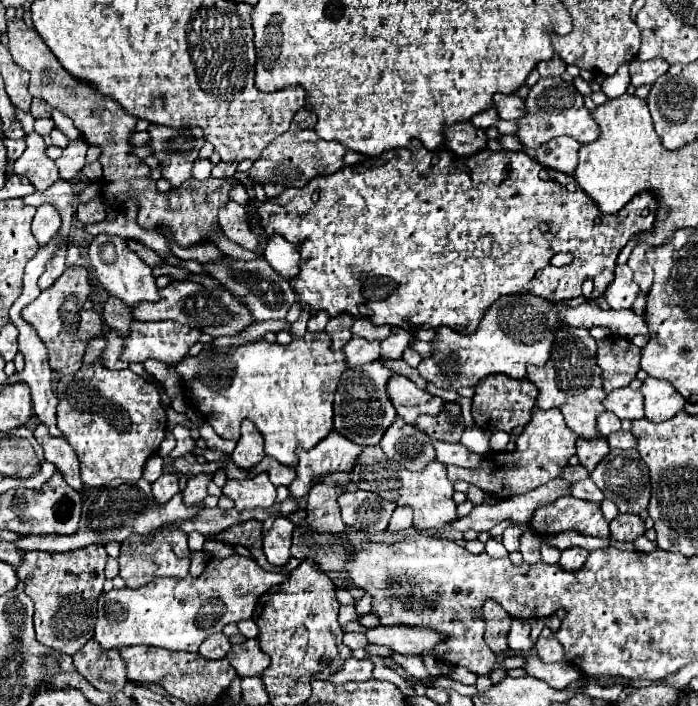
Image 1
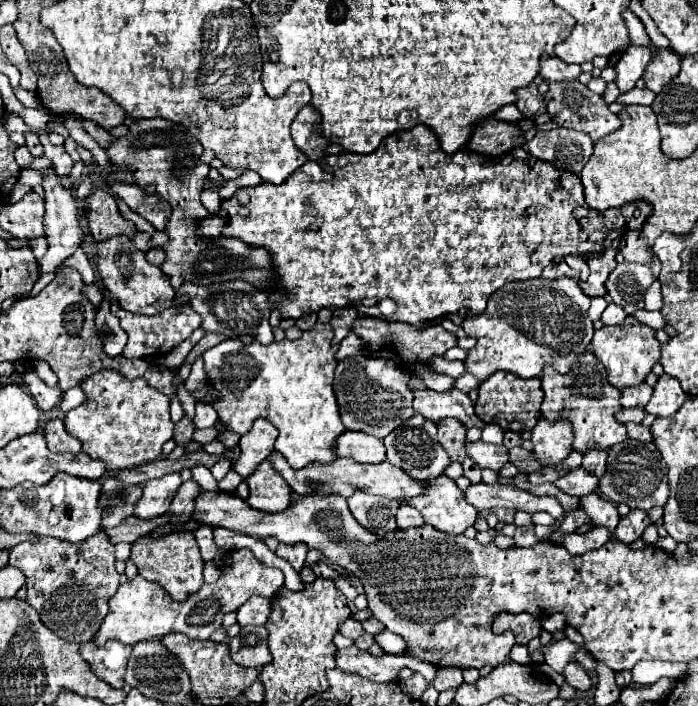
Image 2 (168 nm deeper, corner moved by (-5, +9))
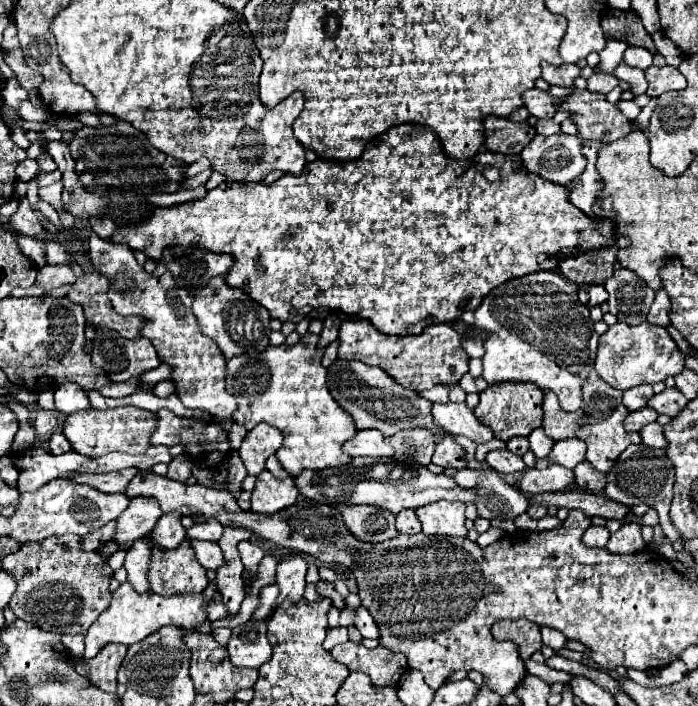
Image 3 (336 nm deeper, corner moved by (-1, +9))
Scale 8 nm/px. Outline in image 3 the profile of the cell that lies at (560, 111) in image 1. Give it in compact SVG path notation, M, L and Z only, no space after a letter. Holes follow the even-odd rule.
M572 89L568 101L558 103L558 109L572 111L572 121L578 125L578 135L582 139L612 143L634 129L634 121L630 121L616 105L608 103L604 95L590 93L588 89Z

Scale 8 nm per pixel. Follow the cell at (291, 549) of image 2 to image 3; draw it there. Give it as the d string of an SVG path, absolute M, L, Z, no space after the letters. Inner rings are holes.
M286 555L278 561L278 573L276 573L276 583L280 587L280 595L276 603L280 605L282 601L296 603L304 595L306 587L306 561L300 555Z

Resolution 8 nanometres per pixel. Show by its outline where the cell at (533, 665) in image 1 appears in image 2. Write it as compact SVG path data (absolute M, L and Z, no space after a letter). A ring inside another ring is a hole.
M572 661L564 667L564 677L566 677L566 683L572 685L574 689L590 689L592 687L592 681L590 681L590 675L580 667L578 661Z

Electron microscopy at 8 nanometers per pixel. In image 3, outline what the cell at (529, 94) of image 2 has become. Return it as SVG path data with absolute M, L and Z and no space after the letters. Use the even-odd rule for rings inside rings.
M530 89L524 93L524 101L526 101L526 109L530 111L530 115L538 117L538 119L552 119L556 115L556 99L550 97L550 93L540 91L540 89Z

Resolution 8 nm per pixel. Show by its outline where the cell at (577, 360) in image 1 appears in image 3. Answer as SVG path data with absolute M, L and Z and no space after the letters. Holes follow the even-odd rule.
M588 379L584 383L582 391L584 391L584 403L576 413L562 411L558 397L552 391L546 391L544 393L544 423L542 423L542 427L544 427L546 435L550 435L556 441L570 439L570 437L582 439L588 445L584 461L588 461L596 471L606 475L612 471L612 465L616 463L616 459L628 445L640 443L640 435L628 433L622 425L624 417L630 413L622 403L622 391L610 387L602 379Z

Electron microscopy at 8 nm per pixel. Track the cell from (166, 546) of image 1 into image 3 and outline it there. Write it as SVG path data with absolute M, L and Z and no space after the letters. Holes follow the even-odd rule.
M188 541L172 551L154 547L148 579L152 591L164 597L202 593L208 587L206 569L196 561Z

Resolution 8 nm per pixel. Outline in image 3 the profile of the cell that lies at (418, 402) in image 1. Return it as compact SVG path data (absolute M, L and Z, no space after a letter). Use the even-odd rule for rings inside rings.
M434 403L432 405L432 417L448 433L464 435L464 437L468 437L472 441L478 441L478 445L494 439L492 429L482 425L474 417L472 409L466 407L466 403L446 403L446 405Z

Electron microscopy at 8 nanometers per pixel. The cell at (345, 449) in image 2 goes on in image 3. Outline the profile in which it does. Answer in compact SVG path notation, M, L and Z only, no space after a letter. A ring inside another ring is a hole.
M358 431L354 439L344 443L344 451L352 457L392 457L392 447L380 431Z

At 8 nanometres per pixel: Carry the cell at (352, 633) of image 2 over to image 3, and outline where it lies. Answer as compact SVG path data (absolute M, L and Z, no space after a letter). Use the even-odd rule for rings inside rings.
M334 627L328 631L328 635L324 639L324 649L330 651L334 645L346 643L346 641L348 641L348 629L346 627Z

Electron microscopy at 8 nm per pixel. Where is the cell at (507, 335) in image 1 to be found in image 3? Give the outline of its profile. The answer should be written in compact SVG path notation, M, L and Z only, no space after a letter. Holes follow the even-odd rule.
M536 271L524 277L510 279L496 289L492 289L482 305L474 313L474 327L484 329L490 333L488 341L484 341L486 357L484 373L482 377L494 385L494 383L534 383L540 389L554 391L560 399L560 405L564 411L576 411L580 409L582 401L582 385L590 377L590 371L594 367L596 351L598 351L598 333L594 331L594 323L590 319L590 309L580 303L578 299L578 287L568 283L564 277L560 277L554 271Z

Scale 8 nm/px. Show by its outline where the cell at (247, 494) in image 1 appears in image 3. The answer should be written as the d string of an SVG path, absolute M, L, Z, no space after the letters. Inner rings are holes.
M272 455L266 461L264 471L258 475L256 487L252 491L252 511L274 515L280 509L286 509L296 503L298 489L294 479L278 465L276 457Z

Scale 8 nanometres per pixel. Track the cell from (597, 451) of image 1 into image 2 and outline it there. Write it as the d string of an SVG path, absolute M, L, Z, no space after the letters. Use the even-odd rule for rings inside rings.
M588 449L588 451L584 453L582 467L584 467L586 471L590 471L592 475L602 477L602 475L604 475L604 469L606 469L606 451L604 451L604 449Z

